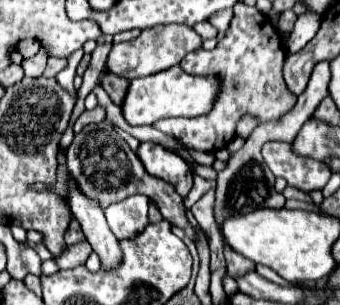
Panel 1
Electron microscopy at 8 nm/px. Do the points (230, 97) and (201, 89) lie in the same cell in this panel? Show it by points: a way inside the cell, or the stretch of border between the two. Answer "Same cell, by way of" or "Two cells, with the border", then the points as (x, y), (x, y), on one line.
Two cells, with the border (173, 117), (194, 118), (207, 115), (214, 108), (214, 103), (223, 85), (221, 75), (195, 76), (186, 73), (179, 65)

